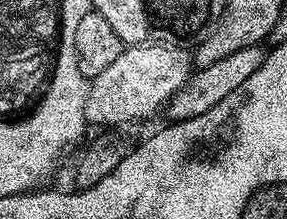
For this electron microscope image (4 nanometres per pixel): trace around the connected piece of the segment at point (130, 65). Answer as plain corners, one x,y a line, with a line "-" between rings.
140,43
127,46
95,79
89,80
86,92
86,113
91,124
103,123
106,129
117,128
117,123
130,123
133,119
150,119
161,112
174,94
190,80
192,55
185,46
173,43

